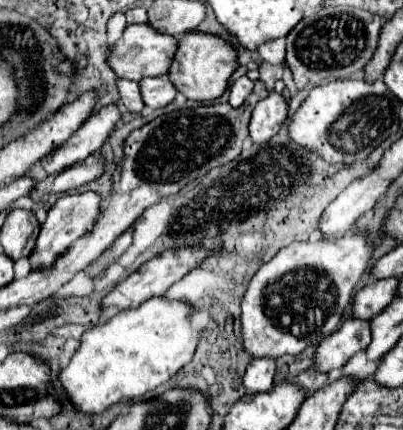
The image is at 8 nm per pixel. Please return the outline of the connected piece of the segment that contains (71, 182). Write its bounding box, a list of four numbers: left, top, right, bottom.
[29,155,103,201]

